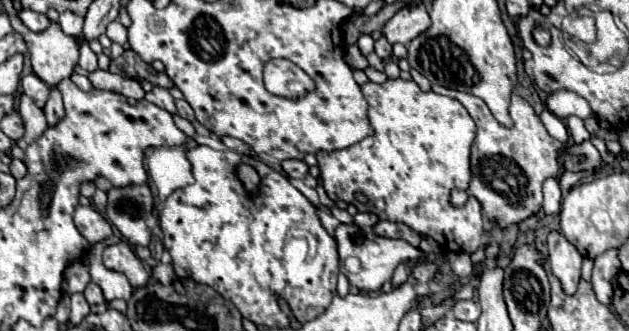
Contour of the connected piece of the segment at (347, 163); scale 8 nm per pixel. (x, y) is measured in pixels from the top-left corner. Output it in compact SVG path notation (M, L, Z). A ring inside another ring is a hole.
M386 80L384 84L374 84L366 82L362 86L364 98L368 100L368 118L374 128L374 136L364 138L362 142L338 150L336 154L328 152L318 152L318 168L320 168L320 178L322 186L334 202L342 200L348 204L354 204L360 212L372 212L380 220L390 220L390 222L402 222L416 230L422 236L434 238L444 250L448 252L476 252L482 246L484 240L484 220L482 220L482 208L480 202L470 196L466 206L462 208L452 208L450 206L450 190L468 190L468 184L472 180L472 170L470 170L470 148L476 136L476 126L466 108L450 98L450 96L440 96L434 92L422 92L414 80ZM356 192L362 192L368 196L368 204L356 202Z

